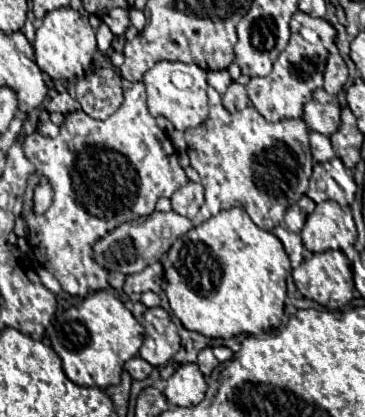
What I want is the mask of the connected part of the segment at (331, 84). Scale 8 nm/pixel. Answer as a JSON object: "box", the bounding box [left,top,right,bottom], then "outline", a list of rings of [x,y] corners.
{"box":[324,52,348,94],"outline":[[[338,52],[330,54],[328,64],[326,64],[326,72],[324,72],[324,90],[330,94],[338,94],[342,90],[342,86],[348,80],[348,68],[342,60],[342,56]]]}

